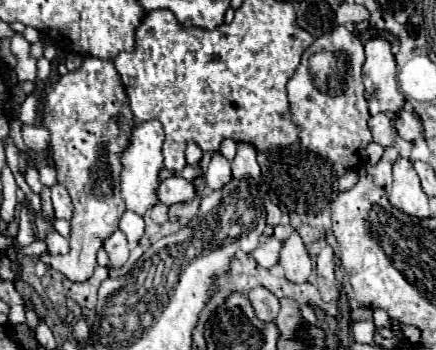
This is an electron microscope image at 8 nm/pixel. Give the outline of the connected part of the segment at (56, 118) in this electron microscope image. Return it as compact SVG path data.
M85 57L79 69L51 81L41 105L41 125L51 133L49 149L57 169L57 181L67 187L75 215L71 219L71 251L57 257L43 253L39 259L71 281L87 281L97 267L97 249L119 227L119 219L125 213L119 155L125 151L125 143L129 143L135 115L113 61L97 57Z

